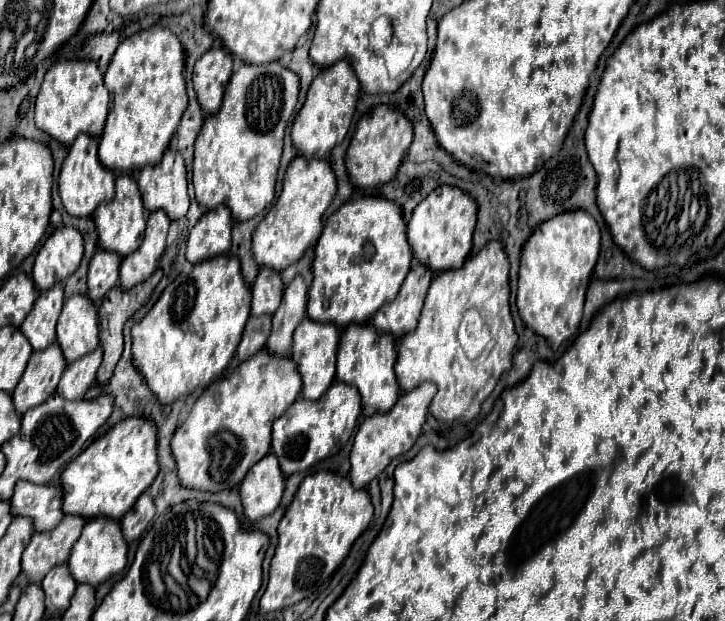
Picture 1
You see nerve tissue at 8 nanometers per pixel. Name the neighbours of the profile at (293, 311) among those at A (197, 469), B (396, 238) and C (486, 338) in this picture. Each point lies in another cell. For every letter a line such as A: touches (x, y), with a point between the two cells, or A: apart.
A: touches (275, 353)
B: touches (307, 299)
C: apart

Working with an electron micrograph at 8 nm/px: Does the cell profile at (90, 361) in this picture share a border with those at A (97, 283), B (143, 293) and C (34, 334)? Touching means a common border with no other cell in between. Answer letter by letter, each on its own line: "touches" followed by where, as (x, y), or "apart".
A: apart
B: touches (100, 363)
C: apart

